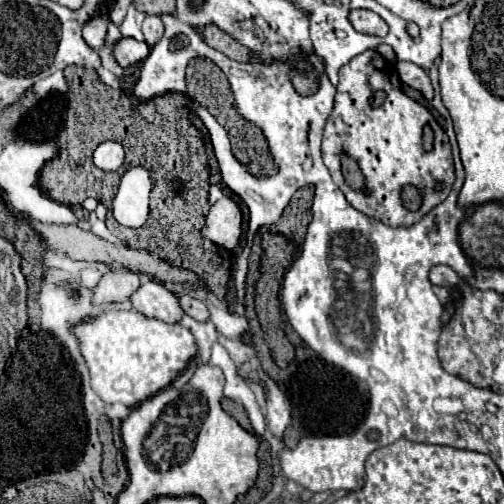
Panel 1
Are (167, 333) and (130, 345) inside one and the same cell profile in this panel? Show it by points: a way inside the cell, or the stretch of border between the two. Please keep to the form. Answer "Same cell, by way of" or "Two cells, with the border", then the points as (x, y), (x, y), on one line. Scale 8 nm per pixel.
Same cell, by way of (148, 348)

